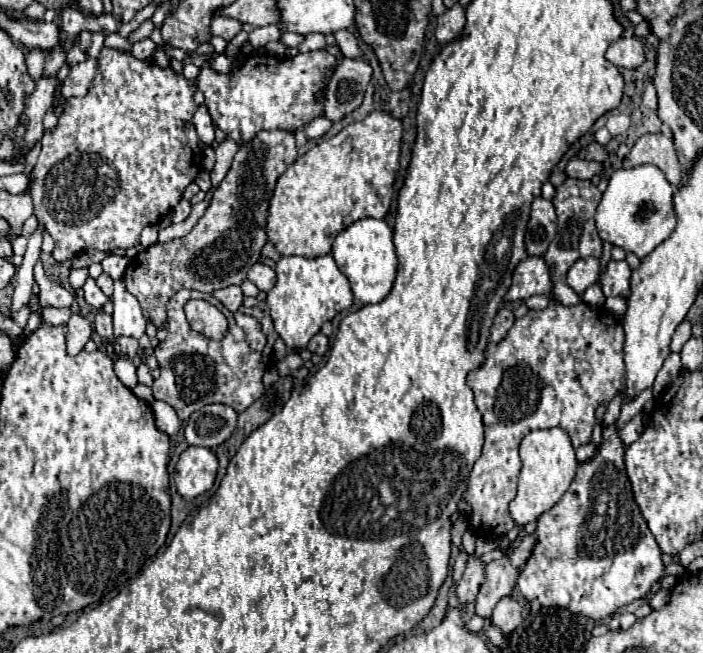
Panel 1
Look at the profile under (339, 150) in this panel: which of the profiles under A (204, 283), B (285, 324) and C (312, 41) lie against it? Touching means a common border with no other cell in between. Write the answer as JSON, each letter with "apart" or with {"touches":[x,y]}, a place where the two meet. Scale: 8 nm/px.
{"A":{"touches":[272,194]},"B":{"touches":[305,256]},"C":"apart"}

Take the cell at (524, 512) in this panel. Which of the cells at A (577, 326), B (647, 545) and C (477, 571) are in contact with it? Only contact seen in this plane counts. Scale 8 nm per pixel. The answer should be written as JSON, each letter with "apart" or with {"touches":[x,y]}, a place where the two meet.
{"A":{"touches":[521,461]},"B":{"touches":[563,493]},"C":"apart"}

